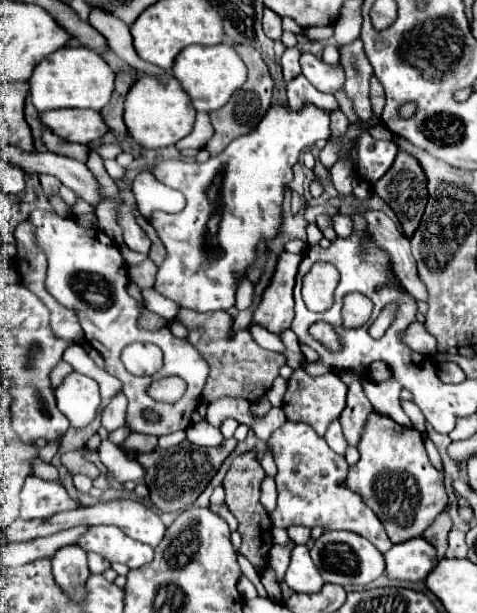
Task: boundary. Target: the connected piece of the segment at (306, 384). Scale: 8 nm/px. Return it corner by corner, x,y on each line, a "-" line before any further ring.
295,370
293,376
289,378
289,386
283,398
283,410
289,420
309,424
319,436
323,436
329,422
341,416
345,408
345,396
347,396
347,386
337,374
325,374
325,376
311,378
303,370

